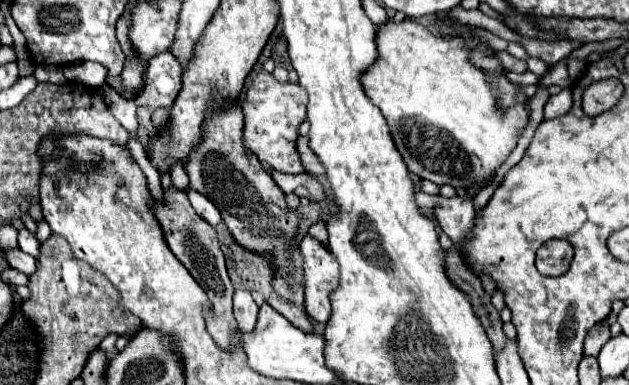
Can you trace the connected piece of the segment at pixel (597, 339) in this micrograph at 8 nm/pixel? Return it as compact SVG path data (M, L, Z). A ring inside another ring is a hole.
M602 321L588 331L586 341L584 341L584 355L594 355L596 357L606 341L608 341L608 323Z

